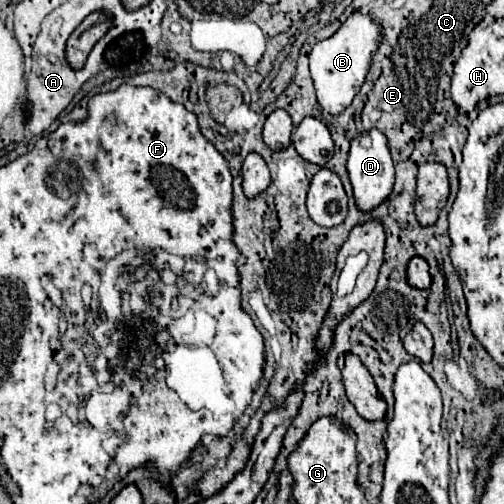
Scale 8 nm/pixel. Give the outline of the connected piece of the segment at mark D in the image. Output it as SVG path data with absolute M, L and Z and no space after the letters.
M370 130L364 132L360 138L352 140L350 154L348 154L348 176L354 188L356 206L362 212L372 212L390 196L394 186L394 164L384 134L380 134L378 130Z

